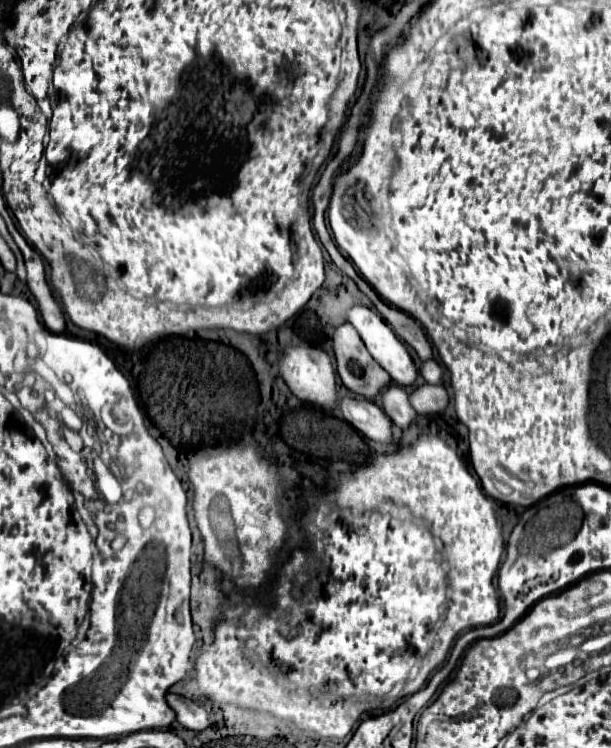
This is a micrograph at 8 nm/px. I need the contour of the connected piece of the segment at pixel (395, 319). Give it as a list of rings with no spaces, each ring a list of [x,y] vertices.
[[[356,274],[356,278],[352,278],[352,280],[354,280],[354,282],[358,284],[358,288],[372,300],[372,304],[376,306],[376,310],[380,312],[380,316],[390,324],[390,328],[396,332],[396,336],[416,350],[416,354],[418,354],[420,360],[432,358],[432,346],[430,346],[430,342],[428,342],[424,330],[420,328],[420,324],[418,324],[412,316],[408,316],[408,314],[404,314],[402,310],[398,310],[398,308],[386,304],[358,274]]]

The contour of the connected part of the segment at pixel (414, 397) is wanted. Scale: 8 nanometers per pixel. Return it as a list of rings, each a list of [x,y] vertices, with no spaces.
[[[422,384],[408,396],[408,400],[418,414],[438,414],[448,406],[446,388],[440,384]]]

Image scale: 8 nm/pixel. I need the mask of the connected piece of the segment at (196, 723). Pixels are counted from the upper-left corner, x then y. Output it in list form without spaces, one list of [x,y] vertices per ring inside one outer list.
[[[178,694],[166,696],[168,706],[176,712],[176,720],[188,730],[204,730],[208,726],[208,712],[200,704],[186,700]]]

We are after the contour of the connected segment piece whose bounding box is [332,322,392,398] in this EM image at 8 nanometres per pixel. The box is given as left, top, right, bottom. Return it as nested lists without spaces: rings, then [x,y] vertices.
[[[344,322],[334,330],[336,370],[342,384],[364,398],[374,398],[392,382],[390,374],[368,354],[362,338],[352,324]]]

